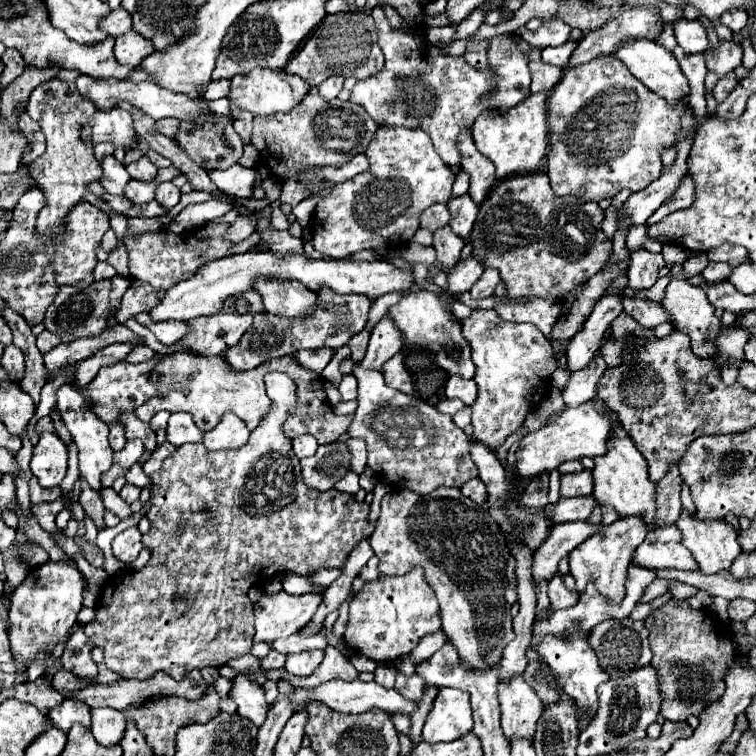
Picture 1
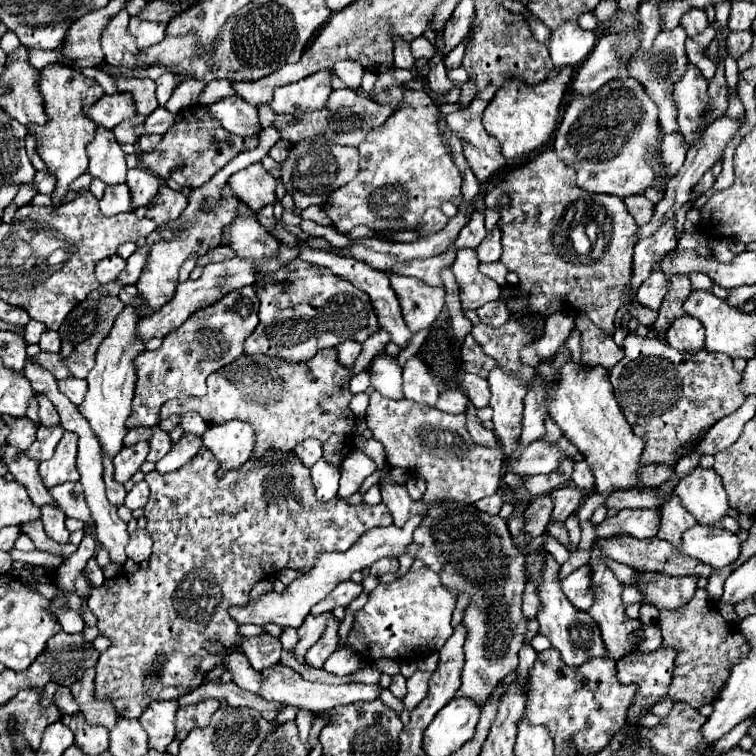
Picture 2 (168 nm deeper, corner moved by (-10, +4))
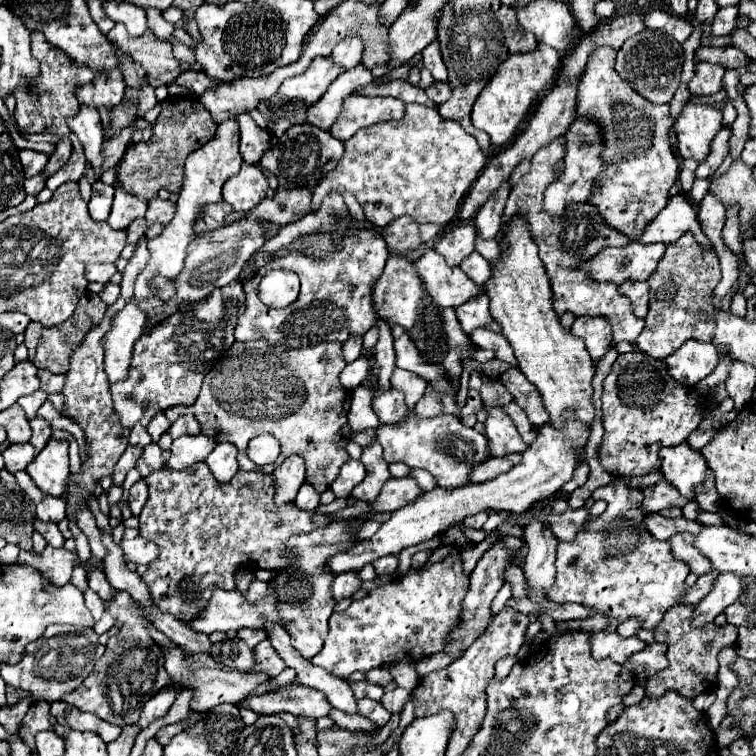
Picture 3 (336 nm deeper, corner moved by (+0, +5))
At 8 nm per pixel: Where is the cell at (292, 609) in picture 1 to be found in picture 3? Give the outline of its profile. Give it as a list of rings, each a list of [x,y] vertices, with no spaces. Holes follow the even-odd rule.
[[[342,573],[334,579],[332,583],[332,593],[336,601],[342,601],[346,597],[350,597],[354,591],[358,591],[362,585],[362,579],[358,577],[358,573]]]

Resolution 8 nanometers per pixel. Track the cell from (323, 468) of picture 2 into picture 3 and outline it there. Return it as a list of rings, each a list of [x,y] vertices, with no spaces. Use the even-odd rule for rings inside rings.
[[[304,483],[302,489],[298,491],[298,497],[296,497],[294,505],[296,505],[298,509],[314,511],[314,509],[318,507],[318,503],[320,503],[320,497],[318,497],[318,493],[314,491],[314,487],[312,487],[310,483]]]

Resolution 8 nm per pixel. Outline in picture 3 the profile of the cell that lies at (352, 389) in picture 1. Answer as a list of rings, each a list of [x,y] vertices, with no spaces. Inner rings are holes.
[[[362,355],[362,357],[358,357],[358,361],[352,361],[344,367],[340,381],[342,381],[342,385],[346,385],[346,389],[352,391],[362,381],[366,381],[368,373],[370,373],[370,359],[368,359],[368,355]]]

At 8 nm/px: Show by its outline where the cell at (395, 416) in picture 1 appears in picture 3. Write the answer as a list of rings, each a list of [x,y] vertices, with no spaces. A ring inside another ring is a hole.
[[[410,411],[408,417],[400,425],[382,425],[382,427],[376,429],[376,433],[378,433],[380,445],[384,447],[384,459],[388,463],[400,461],[400,463],[406,463],[408,467],[426,469],[428,473],[432,473],[436,477],[440,487],[462,487],[462,485],[466,485],[472,469],[478,463],[488,459],[488,439],[472,427],[464,427],[460,423],[460,419],[454,417],[454,415],[438,415],[438,417],[432,417],[432,419],[422,419],[422,417],[416,417]]]

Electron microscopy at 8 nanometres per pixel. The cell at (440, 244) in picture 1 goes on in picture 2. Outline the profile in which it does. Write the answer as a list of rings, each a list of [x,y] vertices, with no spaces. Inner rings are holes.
[[[460,248],[456,252],[452,272],[456,274],[456,282],[460,286],[462,308],[476,310],[486,302],[498,300],[500,286],[496,282],[490,282],[488,276],[480,274],[474,248]]]

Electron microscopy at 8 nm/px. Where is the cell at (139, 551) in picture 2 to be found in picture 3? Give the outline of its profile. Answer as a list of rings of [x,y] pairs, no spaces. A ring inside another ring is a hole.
[[[144,537],[122,541],[122,549],[124,549],[124,555],[136,565],[150,565],[152,561],[158,559],[158,553],[160,553],[158,545],[154,545]]]

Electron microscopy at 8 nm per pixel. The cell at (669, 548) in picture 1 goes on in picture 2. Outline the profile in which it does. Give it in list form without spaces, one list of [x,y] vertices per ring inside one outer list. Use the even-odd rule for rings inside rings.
[[[696,524],[682,534],[680,544],[674,548],[678,554],[696,558],[702,564],[708,564],[712,568],[724,568],[738,558],[740,540],[736,534],[724,528],[710,530]]]

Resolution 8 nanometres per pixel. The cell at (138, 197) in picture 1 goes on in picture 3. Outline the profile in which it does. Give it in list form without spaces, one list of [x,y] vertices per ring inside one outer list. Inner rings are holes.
[[[102,181],[94,183],[92,185],[92,199],[88,203],[90,217],[94,221],[106,221],[110,215],[112,199],[114,199],[114,187],[112,185],[104,185]]]

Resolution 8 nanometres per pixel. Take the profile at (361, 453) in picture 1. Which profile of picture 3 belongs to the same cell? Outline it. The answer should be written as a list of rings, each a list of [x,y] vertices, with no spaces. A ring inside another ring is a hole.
[[[356,387],[352,391],[352,409],[348,413],[348,423],[352,429],[368,429],[368,427],[378,427],[378,417],[372,411],[372,399],[374,391],[370,387]]]

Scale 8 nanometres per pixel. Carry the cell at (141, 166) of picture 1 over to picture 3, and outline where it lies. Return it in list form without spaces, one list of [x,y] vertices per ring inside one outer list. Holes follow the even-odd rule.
[[[116,187],[114,205],[112,205],[112,213],[108,217],[108,225],[112,229],[128,229],[128,225],[136,217],[144,217],[146,207],[148,207],[146,201],[140,201],[138,197],[126,193],[122,187]]]

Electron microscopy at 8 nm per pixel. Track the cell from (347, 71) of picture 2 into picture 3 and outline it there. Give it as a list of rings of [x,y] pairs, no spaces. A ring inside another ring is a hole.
[[[350,35],[350,37],[344,37],[344,39],[334,47],[332,57],[334,57],[334,61],[336,61],[338,65],[342,65],[342,67],[348,71],[348,69],[352,69],[356,63],[360,63],[360,59],[362,59],[362,49],[364,49],[362,39]]]

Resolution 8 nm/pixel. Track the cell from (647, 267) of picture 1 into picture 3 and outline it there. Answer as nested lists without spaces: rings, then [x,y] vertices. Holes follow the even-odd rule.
[[[626,281],[618,289],[622,295],[630,299],[632,313],[638,319],[644,319],[648,313],[648,283],[646,281]]]

